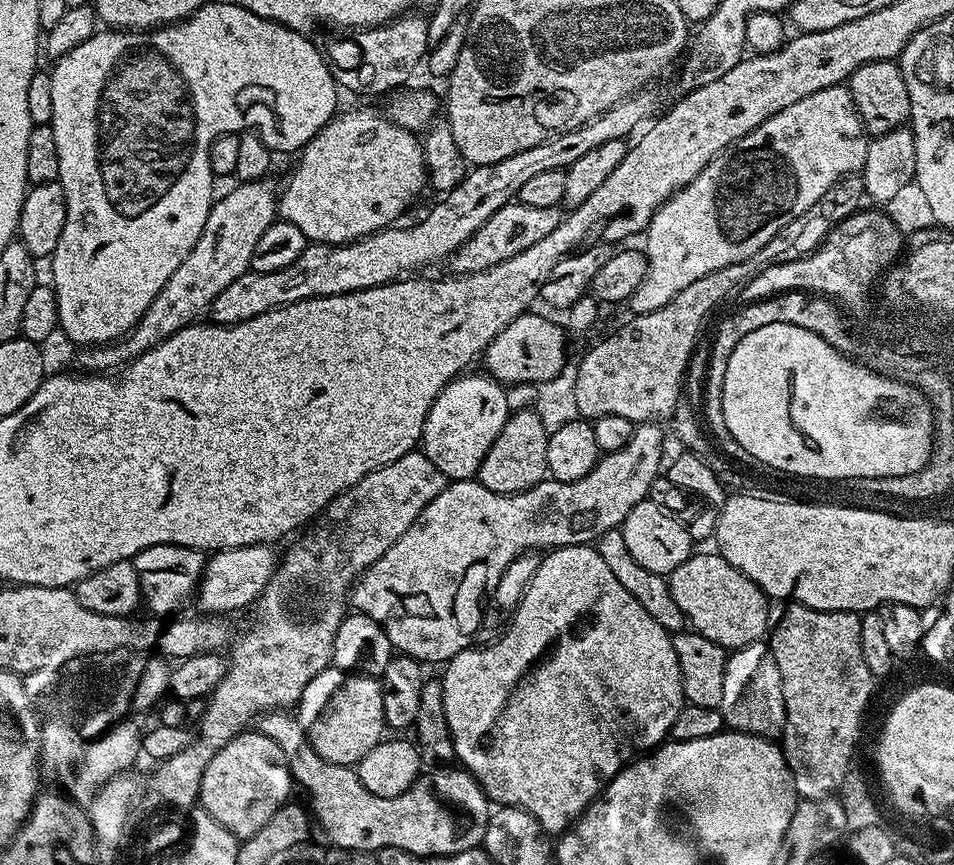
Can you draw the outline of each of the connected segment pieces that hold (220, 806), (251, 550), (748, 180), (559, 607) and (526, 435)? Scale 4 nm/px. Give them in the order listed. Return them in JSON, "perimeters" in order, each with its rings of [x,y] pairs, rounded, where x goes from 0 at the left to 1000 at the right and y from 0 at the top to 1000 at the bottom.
{"perimeters":[[[[257,844],[220,876],[220,886],[212,895],[208,929],[255,973],[279,955],[287,936],[303,928],[306,911],[308,903],[296,867],[291,867],[291,858],[279,853],[271,844]]],[[[267,629],[266,631],[249,631],[248,634],[233,634],[223,637],[221,642],[217,644],[214,662],[210,665],[210,677],[208,681],[208,695],[214,702],[213,706],[218,710],[240,710],[239,708],[247,708],[251,703],[267,699],[268,692],[275,687],[275,682],[279,682],[279,673],[283,673],[283,668],[289,662],[289,654],[291,651],[290,639],[285,639],[286,635],[280,629]]],[[[879,97],[870,99],[866,104],[857,104],[857,109],[849,109],[849,113],[841,113],[841,118],[832,118],[832,123],[824,123],[824,127],[811,132],[811,136],[803,136],[803,141],[799,141],[799,146],[795,146],[786,155],[782,155],[777,162],[765,168],[759,176],[746,182],[743,190],[736,197],[736,201],[732,201],[732,206],[727,206],[727,210],[723,210],[715,221],[706,223],[688,244],[686,252],[679,258],[677,265],[679,311],[677,321],[673,321],[669,335],[665,335],[665,340],[656,348],[659,362],[662,365],[672,365],[681,363],[686,358],[694,358],[694,354],[698,354],[698,349],[702,349],[711,340],[715,340],[715,335],[719,335],[719,331],[723,331],[723,326],[727,326],[732,321],[740,321],[740,317],[748,317],[748,312],[757,312],[757,308],[769,308],[769,303],[782,303],[782,298],[786,298],[786,294],[799,289],[799,284],[803,284],[803,280],[807,280],[807,275],[811,275],[811,271],[816,271],[816,266],[820,266],[820,261],[832,257],[832,252],[836,252],[836,247],[845,247],[845,243],[849,243],[849,238],[853,238],[853,234],[857,234],[857,229],[862,229],[862,224],[866,224],[866,220],[870,220],[870,215],[874,215],[887,203],[905,200],[911,161],[910,154],[906,150],[906,142],[901,140],[901,133],[895,123],[895,113],[885,97]]],[[[599,629],[592,634],[578,635],[567,646],[560,668],[549,681],[544,701],[536,709],[527,729],[510,747],[503,747],[507,749],[499,748],[492,747],[468,769],[470,786],[465,815],[478,868],[477,877],[487,892],[501,903],[517,931],[546,934],[560,941],[568,960],[575,964],[594,962],[664,875],[697,859],[706,839],[706,830],[711,830],[711,821],[715,821],[719,813],[715,798],[715,775],[711,775],[711,756],[706,756],[704,735],[697,726],[690,724],[690,719],[677,710],[669,691],[665,691],[665,687],[660,687],[648,668],[644,668],[644,662],[635,655],[635,650],[631,650],[621,629]]],[[[549,472],[546,476],[537,476],[530,492],[526,492],[526,502],[518,506],[518,516],[509,520],[509,529],[505,529],[505,539],[501,554],[509,566],[518,566],[522,571],[539,571],[550,569],[562,560],[566,560],[575,549],[574,519],[575,502],[568,492],[565,480],[558,472]]]]}

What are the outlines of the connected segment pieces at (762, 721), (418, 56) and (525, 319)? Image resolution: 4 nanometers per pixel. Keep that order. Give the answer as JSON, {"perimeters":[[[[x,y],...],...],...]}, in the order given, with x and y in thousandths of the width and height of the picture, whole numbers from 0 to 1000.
{"perimeters":[[[[794,742],[781,749],[773,749],[764,757],[754,821],[760,838],[766,845],[784,846],[787,851],[799,851],[807,857],[821,852],[824,821],[820,812],[820,779],[816,779],[816,765],[811,765],[811,756],[805,749],[804,743]]],[[[440,16],[417,18],[394,32],[374,36],[370,42],[373,42],[370,46],[356,46],[349,53],[346,74],[351,80],[353,98],[377,111],[398,111],[401,106],[411,109],[422,103],[449,64],[449,25]]],[[[555,358],[549,364],[539,368],[530,382],[526,382],[514,395],[505,408],[505,417],[510,434],[517,435],[529,446],[539,444],[566,445],[570,440],[580,439],[593,424],[591,417],[591,388],[593,384],[586,375],[573,370],[570,365],[561,365],[561,360]]]]}

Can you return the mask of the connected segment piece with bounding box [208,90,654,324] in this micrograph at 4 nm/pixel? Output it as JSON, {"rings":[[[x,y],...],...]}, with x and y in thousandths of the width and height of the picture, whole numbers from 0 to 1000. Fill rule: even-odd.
{"rings":[[[672,104],[646,119],[639,127],[625,134],[618,141],[595,153],[584,154],[564,169],[547,173],[525,187],[502,190],[494,193],[480,213],[466,223],[453,243],[434,261],[417,259],[408,261],[377,277],[365,282],[324,281],[317,294],[303,309],[291,313],[265,314],[252,318],[233,335],[218,357],[223,373],[248,375],[279,362],[283,357],[304,353],[327,343],[352,342],[354,339],[373,338],[408,328],[420,319],[433,316],[442,308],[459,301],[465,302],[482,287],[514,251],[536,235],[548,212],[569,198],[593,197],[617,173],[631,169],[632,164],[655,161],[673,139],[684,133],[686,116],[681,106]],[[683,129],[683,131],[682,131]]]}

